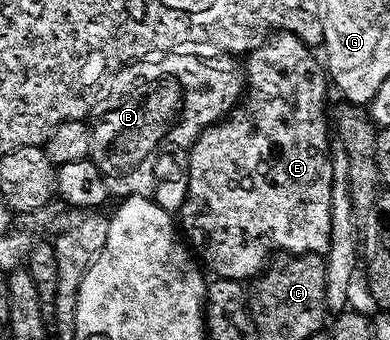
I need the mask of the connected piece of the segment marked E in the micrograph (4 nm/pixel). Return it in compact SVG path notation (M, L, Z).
M284 32L281 34L271 34L263 40L262 45L259 48L253 48L244 60L244 80L248 87L245 89L244 95L240 103L231 110L230 115L219 120L218 123L213 124L211 128L206 128L198 136L196 143L189 145L188 155L190 161L188 162L188 198L184 202L180 213L180 228L184 233L185 239L188 241L189 247L196 253L197 259L201 261L207 269L208 267L214 271L215 277L223 276L229 280L241 280L243 282L250 282L255 279L267 267L269 258L273 252L286 252L282 254L289 254L290 256L302 256L305 252L310 252L313 256L325 257L328 246L330 245L330 231L332 230L332 162L330 161L330 154L332 151L332 143L330 144L330 132L326 129L326 84L328 88L328 76L325 71L314 61L311 45L305 44L305 42L298 36L293 36L290 32Z

